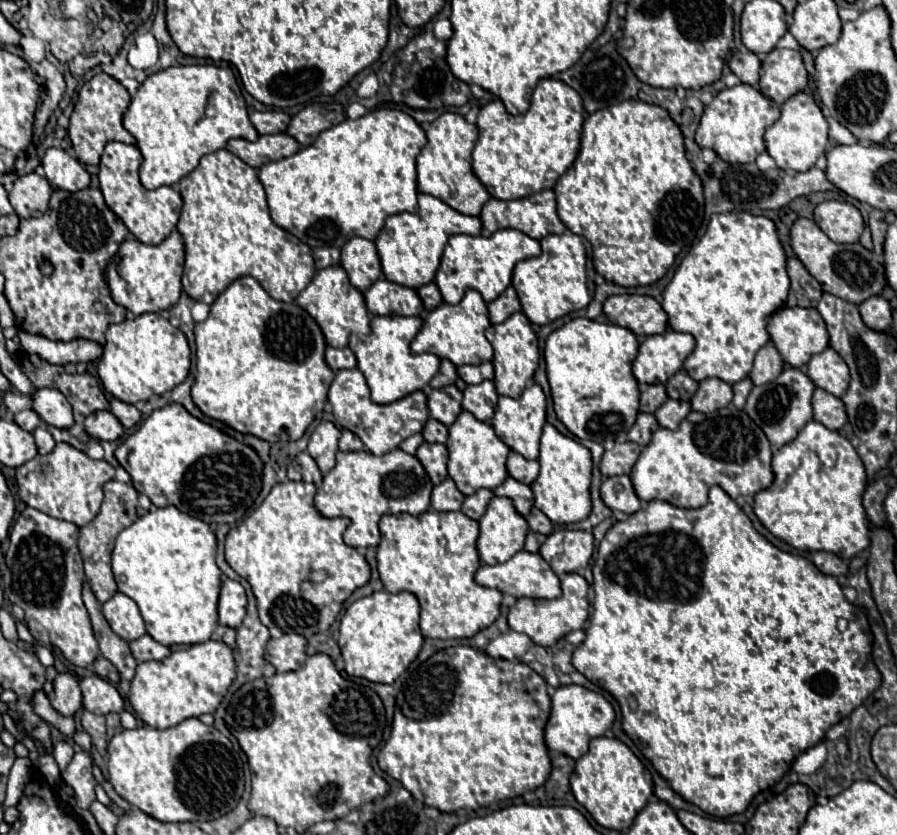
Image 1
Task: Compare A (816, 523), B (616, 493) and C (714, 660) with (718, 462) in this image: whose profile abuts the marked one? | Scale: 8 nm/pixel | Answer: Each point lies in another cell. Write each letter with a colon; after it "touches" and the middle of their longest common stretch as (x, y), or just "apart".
A: touches (773, 475)
B: touches (633, 488)
C: touches (702, 505)

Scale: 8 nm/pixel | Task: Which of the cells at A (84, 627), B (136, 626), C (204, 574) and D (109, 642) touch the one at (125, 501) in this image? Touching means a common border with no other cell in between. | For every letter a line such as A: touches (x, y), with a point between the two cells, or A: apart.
A: touches (80, 553)
B: touches (110, 597)
C: touches (113, 550)
D: touches (93, 590)

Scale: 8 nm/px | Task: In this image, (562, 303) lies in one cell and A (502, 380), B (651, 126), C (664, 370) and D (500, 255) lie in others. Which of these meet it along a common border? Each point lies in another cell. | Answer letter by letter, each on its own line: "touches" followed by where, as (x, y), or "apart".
A: touches (528, 318)
B: touches (589, 244)
C: apart
D: touches (525, 259)

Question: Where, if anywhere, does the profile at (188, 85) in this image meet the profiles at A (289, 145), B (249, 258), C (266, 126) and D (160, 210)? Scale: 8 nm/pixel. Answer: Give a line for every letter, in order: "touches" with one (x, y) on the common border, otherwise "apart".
A: touches (243, 139)
B: touches (197, 165)
C: touches (253, 124)
D: touches (139, 176)

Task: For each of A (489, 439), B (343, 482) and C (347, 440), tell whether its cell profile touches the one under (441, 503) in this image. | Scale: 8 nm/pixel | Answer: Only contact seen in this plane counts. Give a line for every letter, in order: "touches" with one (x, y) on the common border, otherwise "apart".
A: touches (457, 486)
B: touches (430, 496)
C: apart

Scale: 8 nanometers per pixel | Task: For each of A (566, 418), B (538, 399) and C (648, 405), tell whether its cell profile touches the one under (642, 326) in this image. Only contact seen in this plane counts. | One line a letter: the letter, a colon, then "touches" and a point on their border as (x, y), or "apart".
A: touches (627, 329)
B: apart
C: apart

